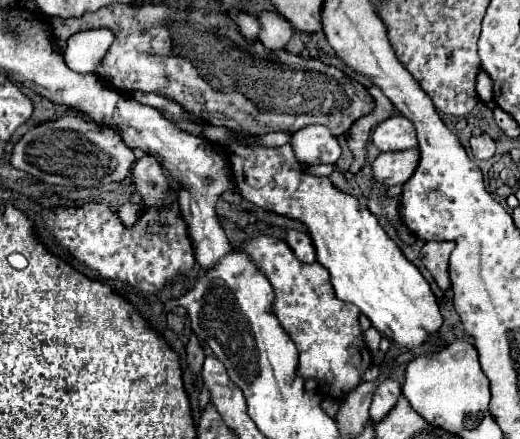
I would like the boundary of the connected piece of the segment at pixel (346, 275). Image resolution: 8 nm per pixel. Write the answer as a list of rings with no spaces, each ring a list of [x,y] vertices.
[[[204,126],[204,136],[228,148],[236,188],[246,200],[308,226],[318,262],[328,268],[336,296],[356,304],[382,336],[400,348],[416,348],[426,344],[430,336],[440,330],[444,320],[428,280],[406,260],[376,216],[360,206],[356,198],[336,190],[328,178],[304,174],[302,164],[288,144],[282,148],[244,146],[222,126]]]

